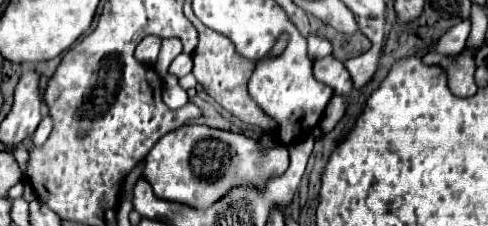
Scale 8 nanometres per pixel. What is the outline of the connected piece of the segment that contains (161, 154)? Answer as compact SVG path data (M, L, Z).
M184 125L160 137L150 149L144 163L144 179L152 185L156 197L204 209L238 183L258 181L258 177L276 177L286 169L288 151L284 145L258 149L258 141L242 133L230 133L206 125Z

